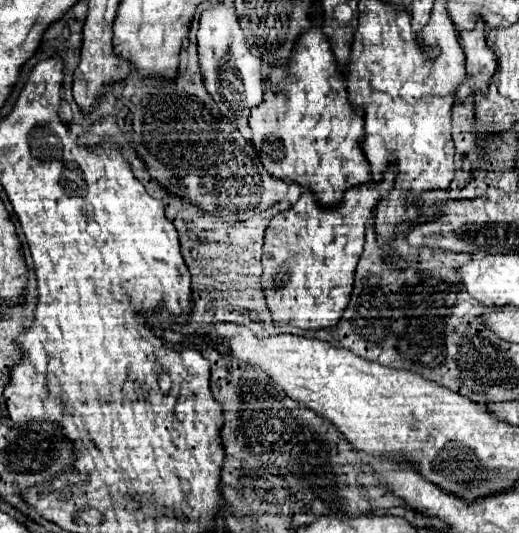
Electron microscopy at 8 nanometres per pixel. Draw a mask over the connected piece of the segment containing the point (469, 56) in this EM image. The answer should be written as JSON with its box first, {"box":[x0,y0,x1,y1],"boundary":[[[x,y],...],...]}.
{"box":[456,23,496,101],"boundary":[[[478,23],[474,31],[460,31],[460,41],[466,55],[466,79],[460,85],[456,97],[464,101],[468,95],[486,95],[488,83],[496,69],[496,57],[484,39],[484,23]]]}

